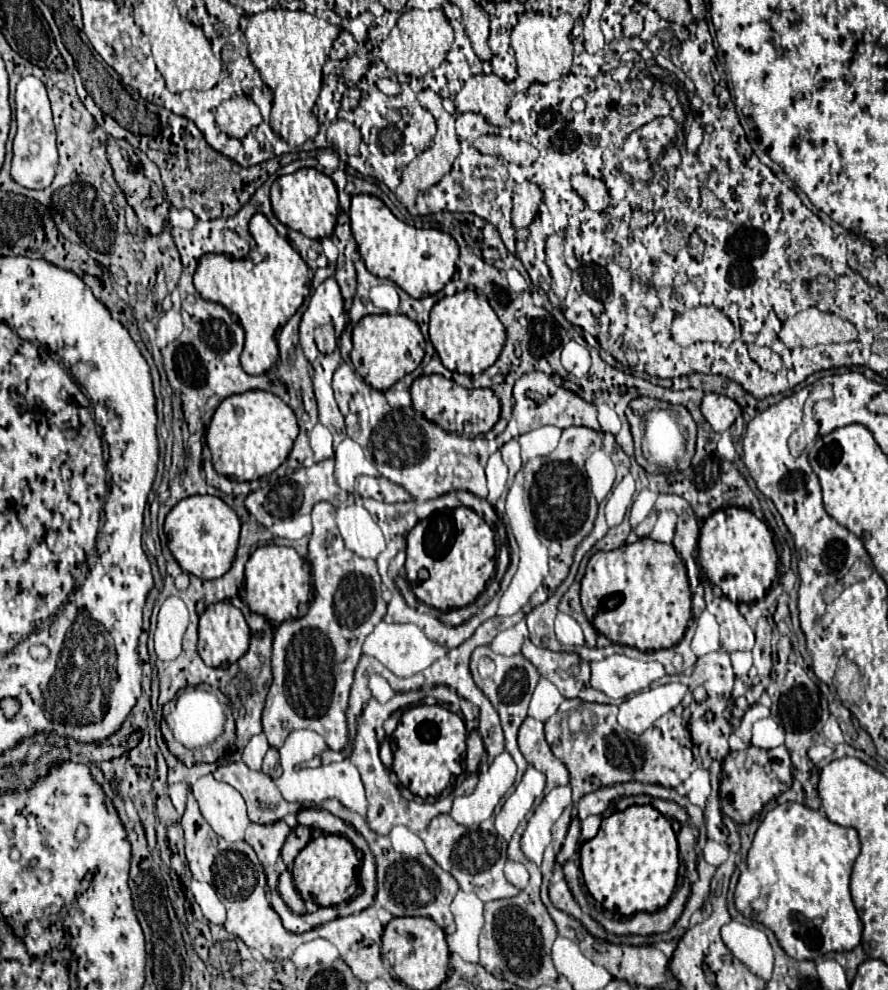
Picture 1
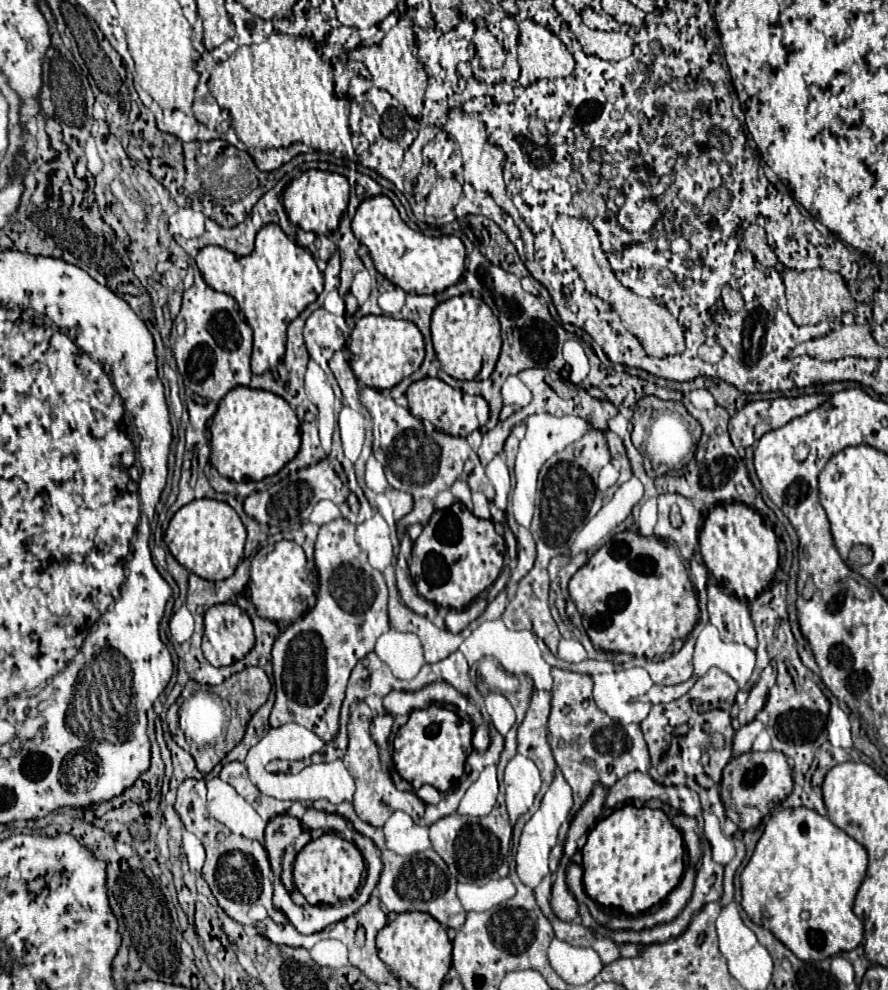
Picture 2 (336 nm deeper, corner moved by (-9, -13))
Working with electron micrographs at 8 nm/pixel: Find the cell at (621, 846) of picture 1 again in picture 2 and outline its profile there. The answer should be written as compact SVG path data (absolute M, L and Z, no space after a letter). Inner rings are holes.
M624 806L600 820L582 848L586 894L602 906L644 914L660 904L684 874L684 842L678 828L662 810Z

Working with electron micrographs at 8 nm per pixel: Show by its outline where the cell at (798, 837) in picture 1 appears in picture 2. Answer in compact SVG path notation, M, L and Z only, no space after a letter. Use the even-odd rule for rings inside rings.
M808 808L780 810L768 820L750 862L740 874L742 908L754 924L770 930L796 958L804 962L828 960L858 948L864 940L864 924L852 912L852 906L866 866L866 848L826 816ZM802 912L808 912L810 918L802 920Z

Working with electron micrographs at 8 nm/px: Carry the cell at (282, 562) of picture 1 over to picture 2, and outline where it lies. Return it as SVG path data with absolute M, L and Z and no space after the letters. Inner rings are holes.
M280 540L272 546L262 548L250 570L250 600L256 606L256 612L272 622L296 622L310 610L310 598L314 596L314 586L308 578L304 550L296 542Z

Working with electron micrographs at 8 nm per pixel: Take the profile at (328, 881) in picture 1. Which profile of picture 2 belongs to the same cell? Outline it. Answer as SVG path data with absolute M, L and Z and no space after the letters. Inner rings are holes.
M330 832L330 834L322 834L318 840L308 842L298 852L294 862L294 884L310 904L334 906L352 898L358 892L364 870L366 864L360 850L352 842Z

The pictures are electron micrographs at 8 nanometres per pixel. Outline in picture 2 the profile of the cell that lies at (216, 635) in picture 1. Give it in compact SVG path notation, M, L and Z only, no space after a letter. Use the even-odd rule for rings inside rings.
M236 604L212 606L204 614L202 650L212 666L230 666L244 658L254 646L254 628Z

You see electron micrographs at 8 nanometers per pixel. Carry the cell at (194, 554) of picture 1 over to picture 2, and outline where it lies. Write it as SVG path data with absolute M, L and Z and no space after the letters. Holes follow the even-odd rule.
M192 500L190 504L182 506L174 518L170 520L170 526L164 536L166 546L170 548L172 556L192 574L204 578L204 580L226 580L234 574L238 562L244 554L244 542L246 542L246 528L240 520L240 516L230 508L226 502L218 500Z

